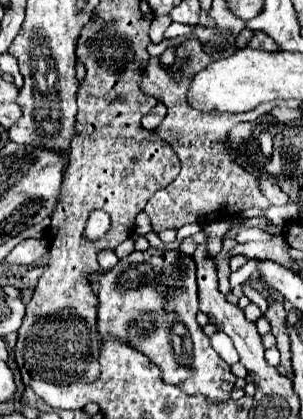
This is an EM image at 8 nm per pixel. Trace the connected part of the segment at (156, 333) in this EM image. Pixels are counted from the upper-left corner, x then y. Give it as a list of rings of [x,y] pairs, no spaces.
[[[135,250],[121,258],[115,268],[103,272],[97,284],[97,326],[103,342],[113,338],[133,346],[161,370],[167,384],[175,384],[187,394],[201,394],[209,402],[231,398],[237,378],[229,364],[213,350],[209,336],[205,336],[195,320],[199,300],[193,256],[185,256],[179,250]]]

